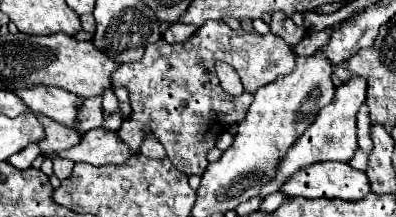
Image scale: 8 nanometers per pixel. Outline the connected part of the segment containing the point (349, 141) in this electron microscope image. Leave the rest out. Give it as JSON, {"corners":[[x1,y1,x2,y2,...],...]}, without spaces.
{"corners":[[355,77,337,87,333,101,319,111,319,115,311,123,311,127,293,143,293,147,287,151,287,155,279,161,275,175,261,187,261,191,259,191,261,199,265,199,269,193,279,191,285,185,285,181,303,167,309,167,313,163,325,163,325,161,347,163,349,159,353,159,353,155,357,151,357,111,365,103,365,91,367,91,367,83,361,77]]}

